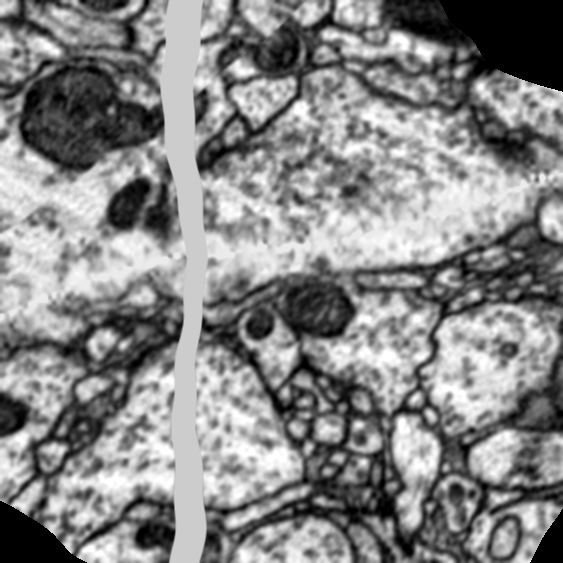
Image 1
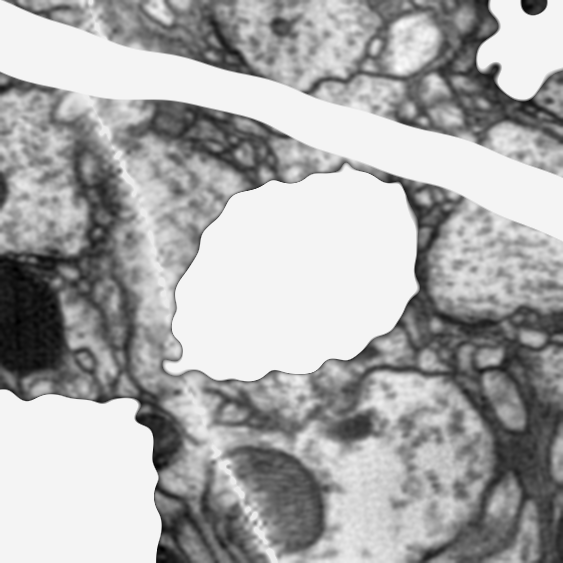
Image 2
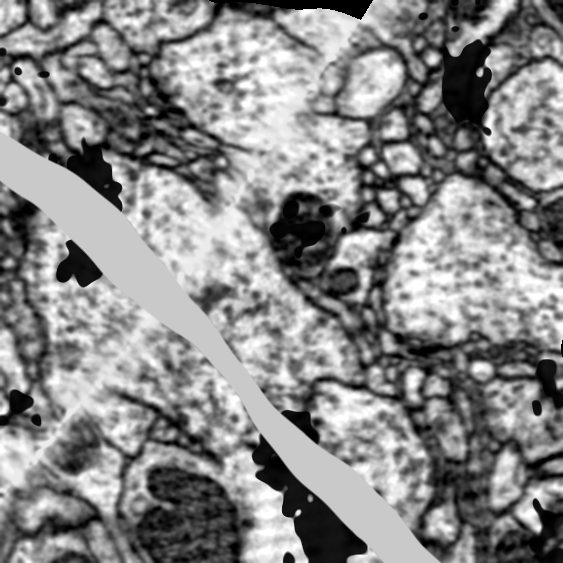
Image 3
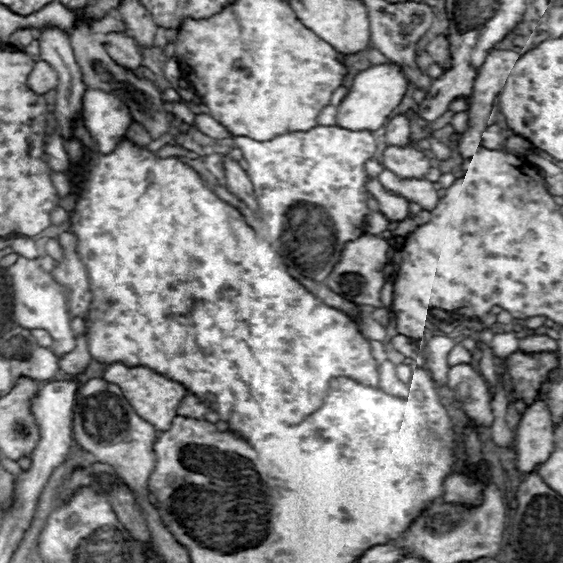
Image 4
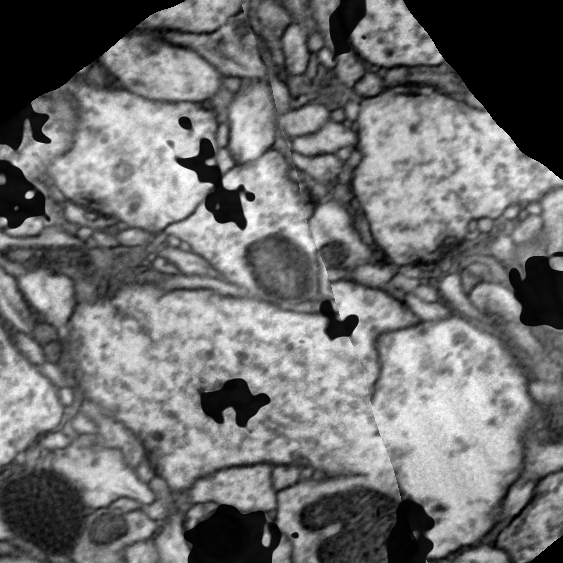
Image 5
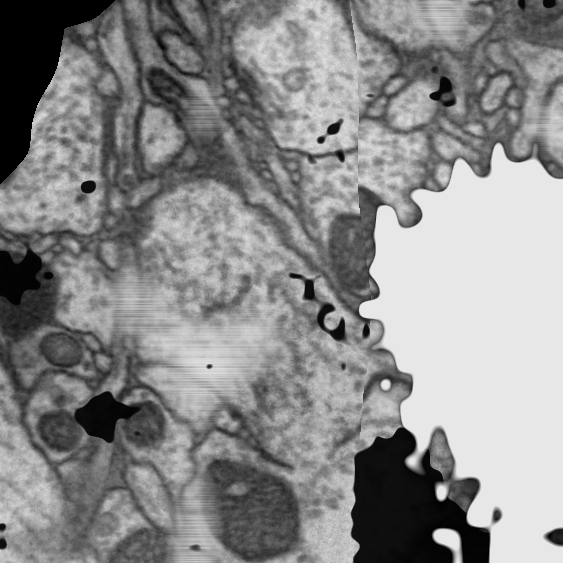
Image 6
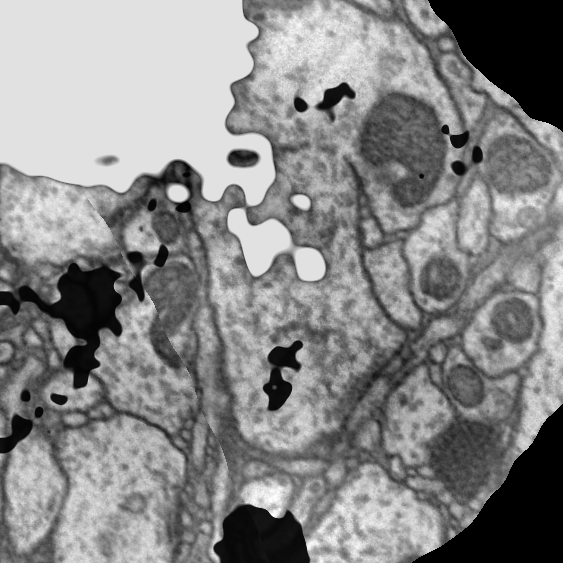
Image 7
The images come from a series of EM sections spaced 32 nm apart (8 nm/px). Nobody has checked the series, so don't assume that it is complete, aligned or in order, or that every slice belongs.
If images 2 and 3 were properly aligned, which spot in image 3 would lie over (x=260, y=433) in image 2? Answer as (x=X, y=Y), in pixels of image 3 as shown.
(x=190, y=453)

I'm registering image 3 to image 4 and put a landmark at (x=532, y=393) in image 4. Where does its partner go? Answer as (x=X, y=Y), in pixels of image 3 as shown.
(x=508, y=425)

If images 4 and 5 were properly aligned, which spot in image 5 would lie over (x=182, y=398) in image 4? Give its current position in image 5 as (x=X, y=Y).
(x=272, y=473)

